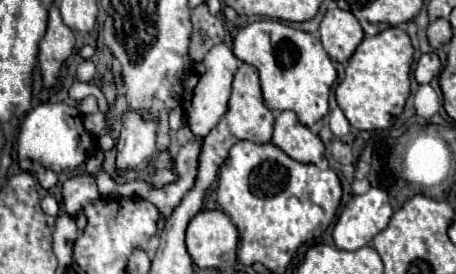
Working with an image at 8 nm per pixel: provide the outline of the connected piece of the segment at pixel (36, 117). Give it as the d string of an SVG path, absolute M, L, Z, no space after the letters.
M42 103L34 107L22 121L18 133L18 159L30 159L42 163L54 173L72 173L86 163L94 153L96 143L82 125L82 115L76 107L64 103Z

